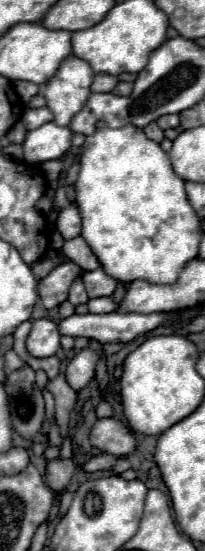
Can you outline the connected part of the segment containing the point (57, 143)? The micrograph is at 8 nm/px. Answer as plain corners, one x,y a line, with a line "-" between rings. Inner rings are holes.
48,122
36,130
30,130
22,144
24,160
40,164
52,158
60,158
68,152
70,138
72,138
70,128
62,128
56,122

